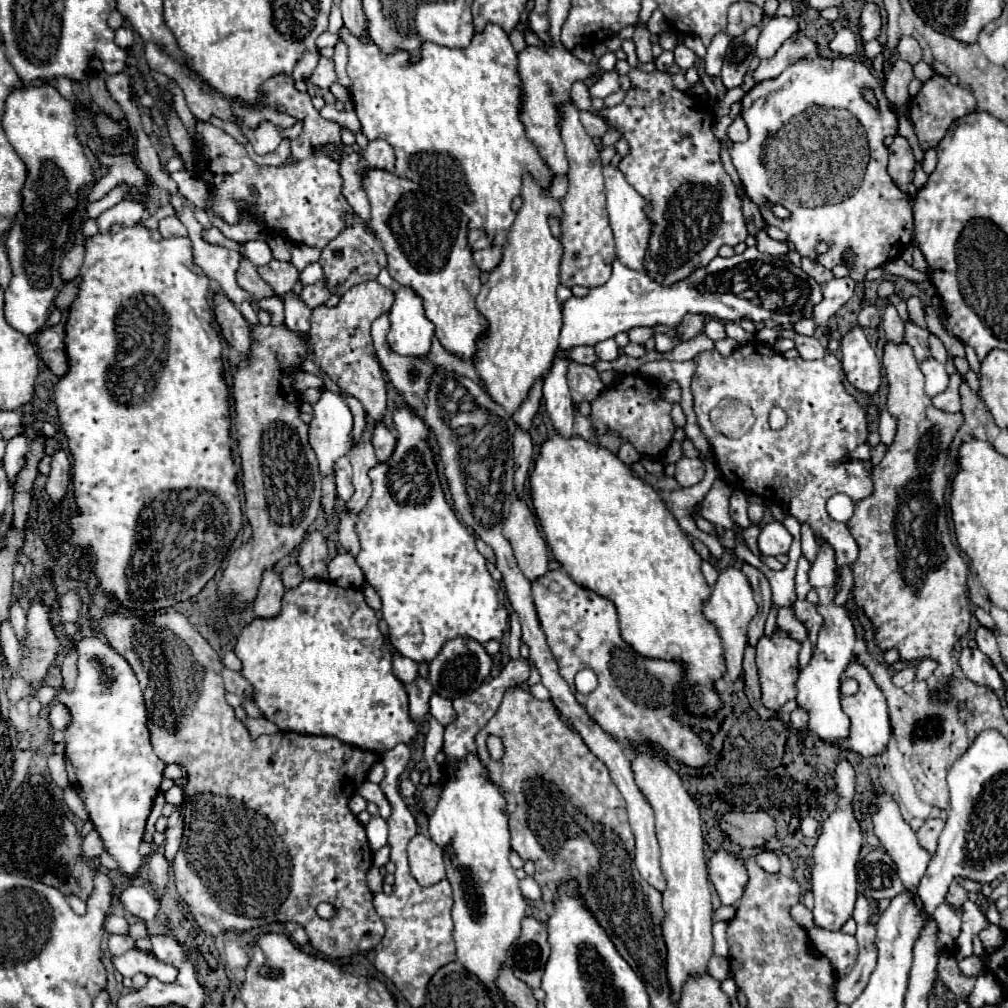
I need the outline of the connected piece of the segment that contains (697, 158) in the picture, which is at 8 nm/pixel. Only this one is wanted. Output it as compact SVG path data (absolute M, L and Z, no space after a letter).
M635 68L635 70L629 74L629 78L631 78L631 90L627 92L625 100L623 100L619 106L615 106L615 108L603 108L603 110L601 110L601 116L607 120L609 126L617 126L617 128L623 132L623 138L625 138L625 140L629 142L629 146L631 146L631 152L629 152L629 156L625 156L625 158L621 160L619 170L627 176L627 182L629 182L639 194L643 194L643 196L651 202L651 220L655 222L655 226L653 226L649 250L647 250L647 256L645 256L645 270L649 272L649 276L651 276L653 280L657 280L657 282L661 282L661 284L679 282L681 278L687 278L693 270L697 270L697 268L701 268L701 266L707 266L707 264L717 256L717 252L719 252L719 248L721 248L723 244L727 244L727 246L737 246L737 244L745 242L745 238L747 238L747 226L745 226L745 222L741 222L741 206L737 206L737 190L733 190L733 182L731 182L729 174L725 174L725 170L723 170L723 166L721 166L721 158L719 158L719 154L717 154L717 146L721 146L721 144L719 144L719 140L715 138L715 134L713 134L713 130L711 130L713 114L711 114L709 106L707 106L703 100L689 96L687 92L673 90L671 74L667 74L667 72L659 72L659 70L655 70L655 72L643 72L643 70Z

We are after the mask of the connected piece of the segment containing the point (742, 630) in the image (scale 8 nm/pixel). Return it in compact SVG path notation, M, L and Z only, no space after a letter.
M725 568L719 572L717 582L711 588L709 600L703 602L703 616L717 628L727 660L727 674L723 680L735 680L741 674L741 662L743 662L743 652L747 646L747 626L751 618L757 614L757 604L753 600L753 590L747 580L747 576L739 568Z

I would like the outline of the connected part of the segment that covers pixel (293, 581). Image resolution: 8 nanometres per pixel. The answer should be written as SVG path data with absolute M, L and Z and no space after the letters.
M297 564L287 566L287 568L283 570L283 574L281 574L281 580L283 580L283 586L285 586L287 590L297 588L297 586L303 582L303 570L301 570L301 566L297 566Z

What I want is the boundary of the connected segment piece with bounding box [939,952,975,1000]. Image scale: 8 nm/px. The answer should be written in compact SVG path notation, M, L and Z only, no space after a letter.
M941 954L941 966L939 966L939 980L947 986L949 992L953 992L959 1000L965 1000L967 994L973 990L975 978L967 978L959 966L953 954Z

